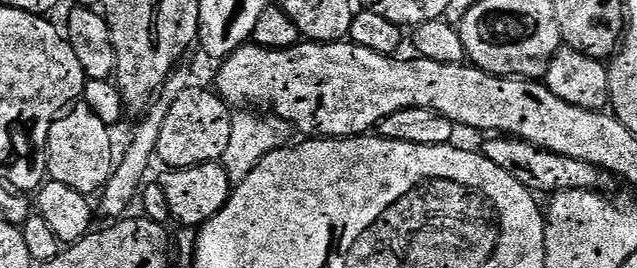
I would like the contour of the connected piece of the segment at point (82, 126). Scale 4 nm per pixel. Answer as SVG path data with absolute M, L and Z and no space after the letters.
M74 106L59 115L46 139L46 170L49 179L64 182L64 186L72 186L72 190L87 194L105 188L116 163L110 132L108 125L88 107Z

